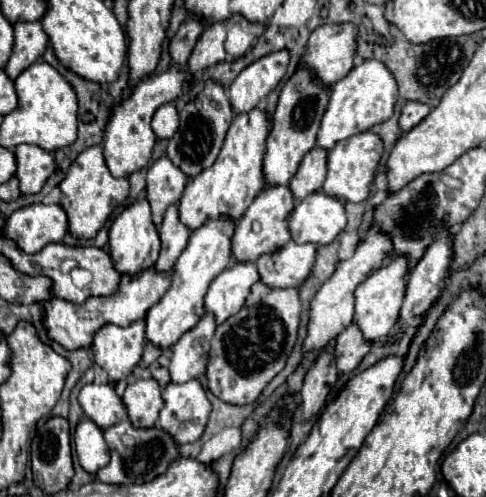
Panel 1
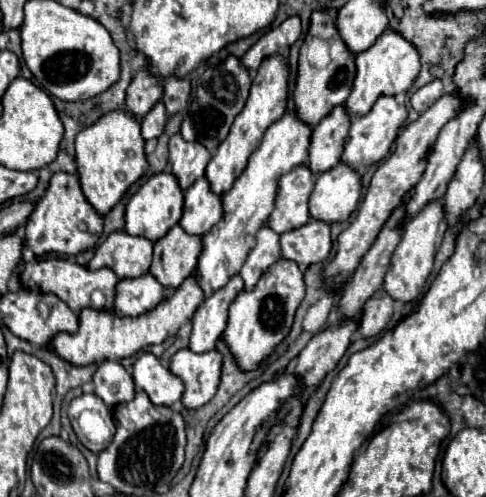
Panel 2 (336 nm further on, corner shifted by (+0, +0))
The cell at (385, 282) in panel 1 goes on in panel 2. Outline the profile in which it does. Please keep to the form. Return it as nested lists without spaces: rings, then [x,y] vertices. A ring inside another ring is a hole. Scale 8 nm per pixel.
[[[436,200],[436,202],[430,202],[414,220],[410,220],[404,226],[402,240],[392,254],[392,262],[384,278],[384,292],[392,300],[400,300],[408,304],[420,296],[426,284],[426,278],[434,266],[434,242],[438,238],[438,228],[440,228],[442,218],[444,218],[444,210],[442,210],[442,204]]]

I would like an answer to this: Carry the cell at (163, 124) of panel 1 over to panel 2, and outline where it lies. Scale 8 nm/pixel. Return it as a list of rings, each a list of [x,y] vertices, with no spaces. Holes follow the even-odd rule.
[[[158,102],[144,118],[142,118],[142,136],[144,140],[150,140],[150,138],[158,138],[164,134],[164,128],[166,128],[166,108],[162,102]]]

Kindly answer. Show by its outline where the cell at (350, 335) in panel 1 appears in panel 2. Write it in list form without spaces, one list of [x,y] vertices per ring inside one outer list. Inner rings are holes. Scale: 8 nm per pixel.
[[[378,290],[366,304],[360,316],[360,324],[358,324],[358,332],[364,338],[372,338],[376,334],[380,334],[386,324],[392,318],[392,308],[394,302],[392,298],[388,298],[388,294],[384,294],[384,290]]]

